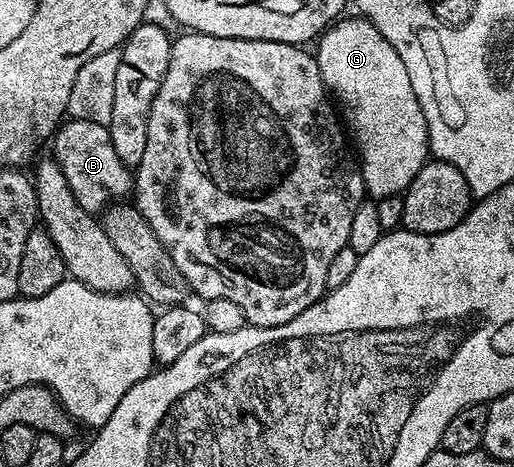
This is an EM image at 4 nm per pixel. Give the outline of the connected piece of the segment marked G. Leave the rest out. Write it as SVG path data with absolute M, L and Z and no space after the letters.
M347 19L336 20L318 39L317 59L323 85L334 95L335 92L339 95L339 104L343 107L341 116L359 159L366 195L371 198L398 196L406 192L413 178L417 178L429 159L429 134L425 114L417 102L417 94L413 94L413 85L409 82L409 73L405 71L405 62L401 62L401 54L397 54L397 50L389 46L381 30L370 20Z

